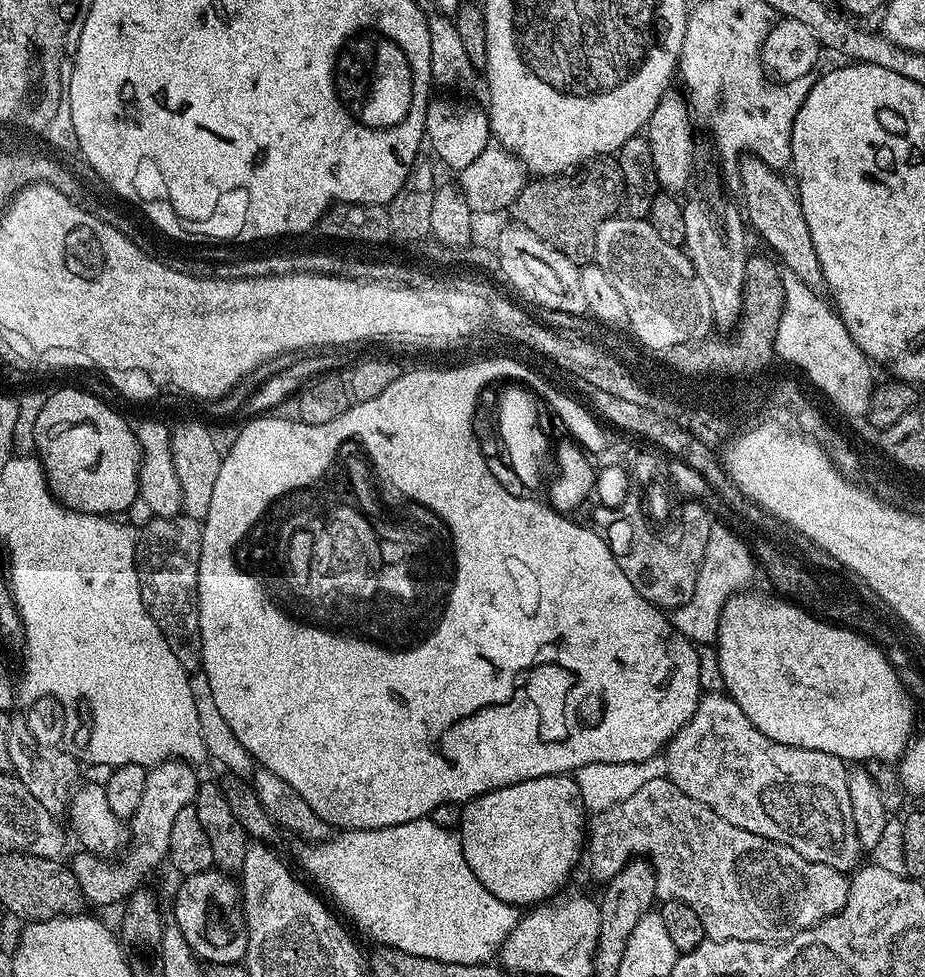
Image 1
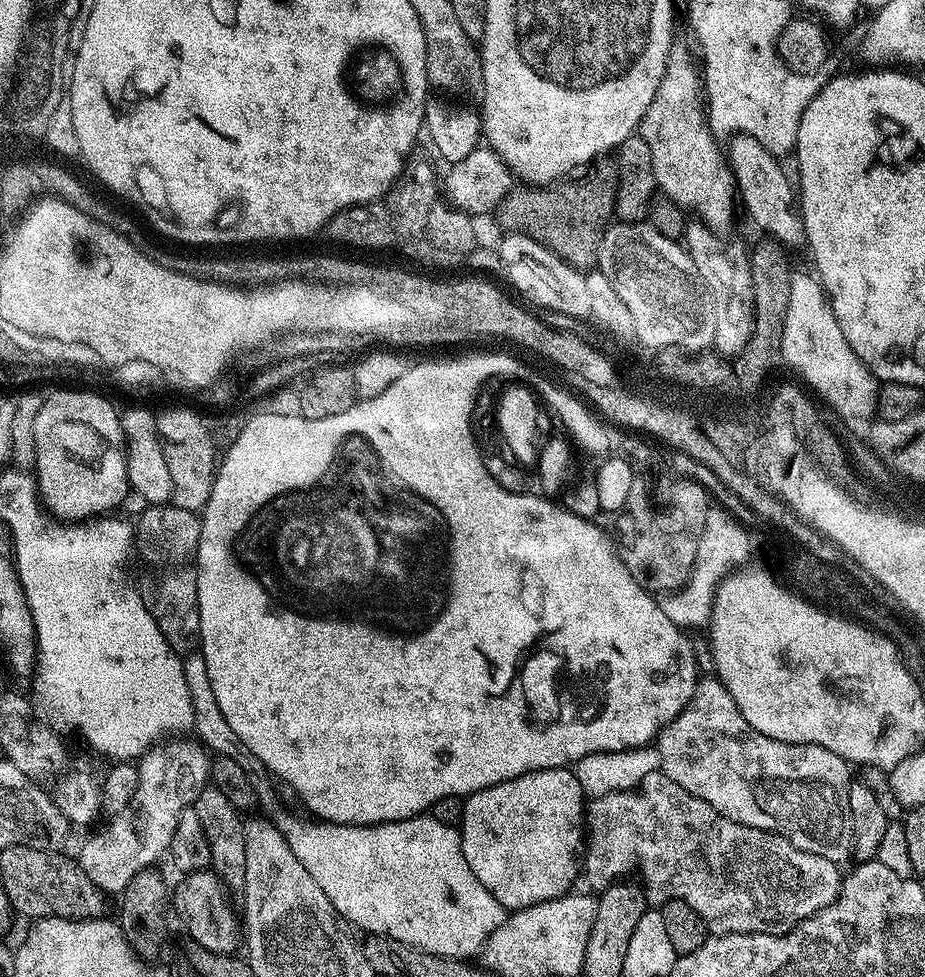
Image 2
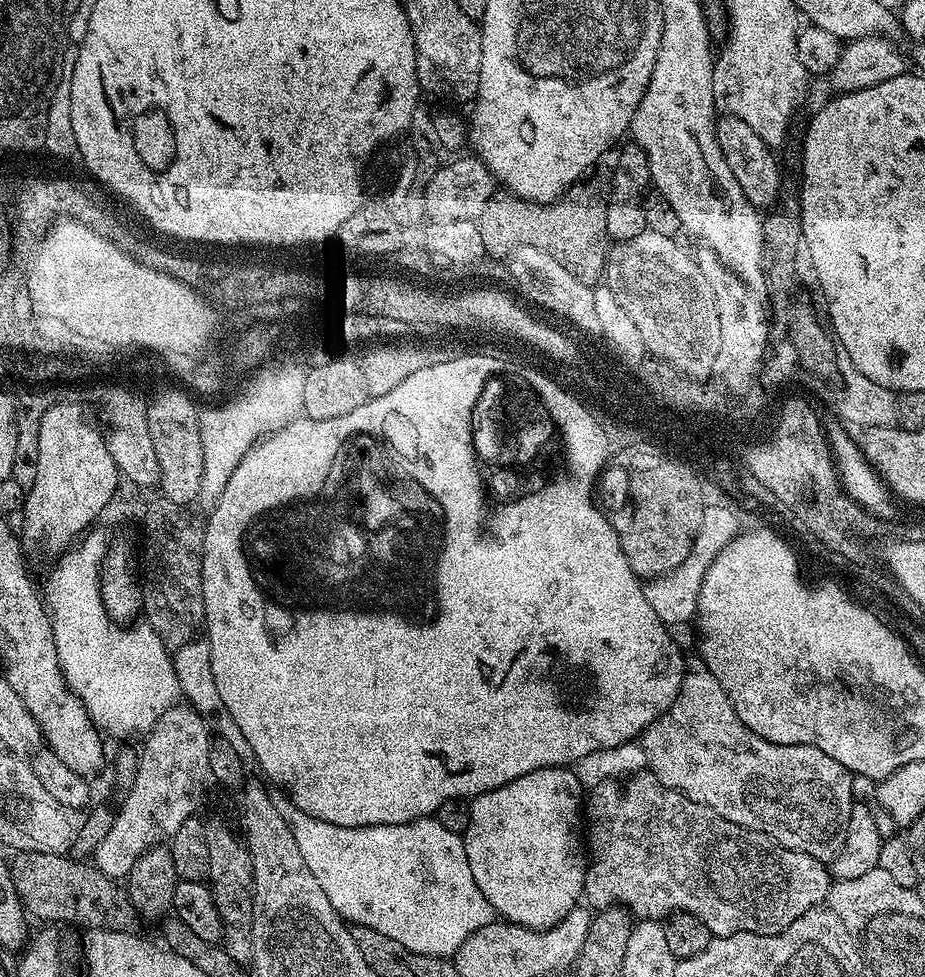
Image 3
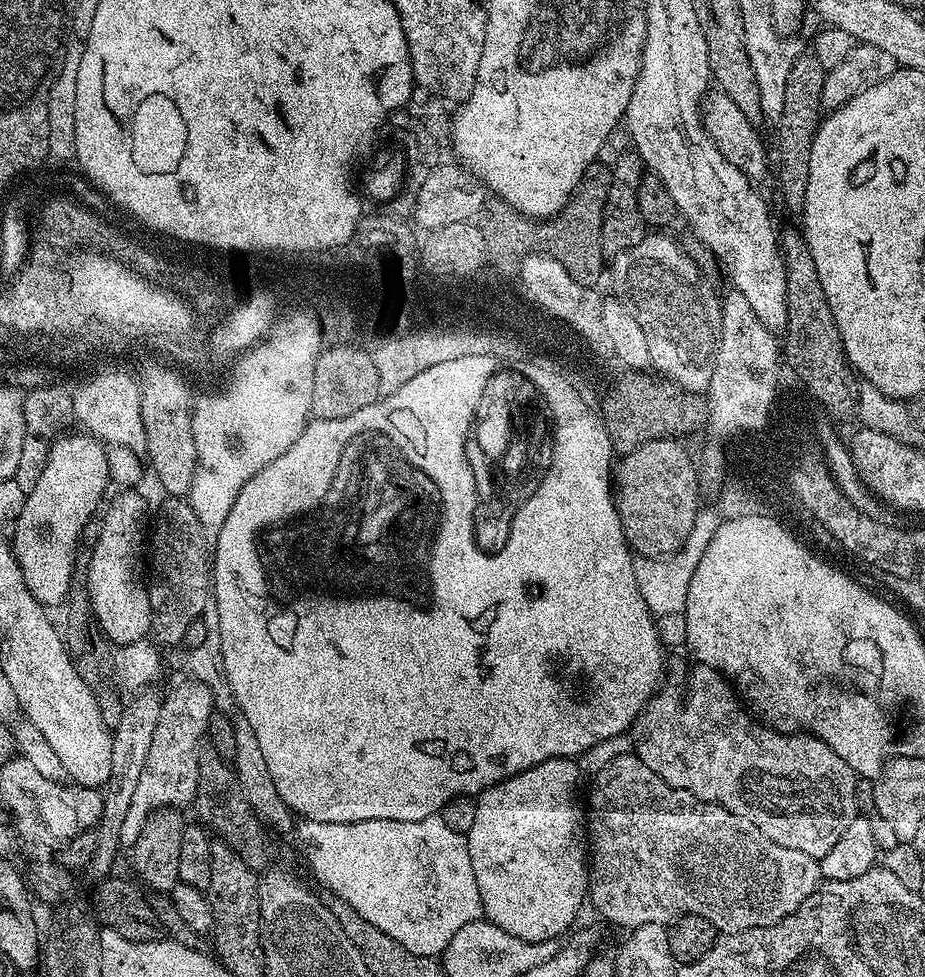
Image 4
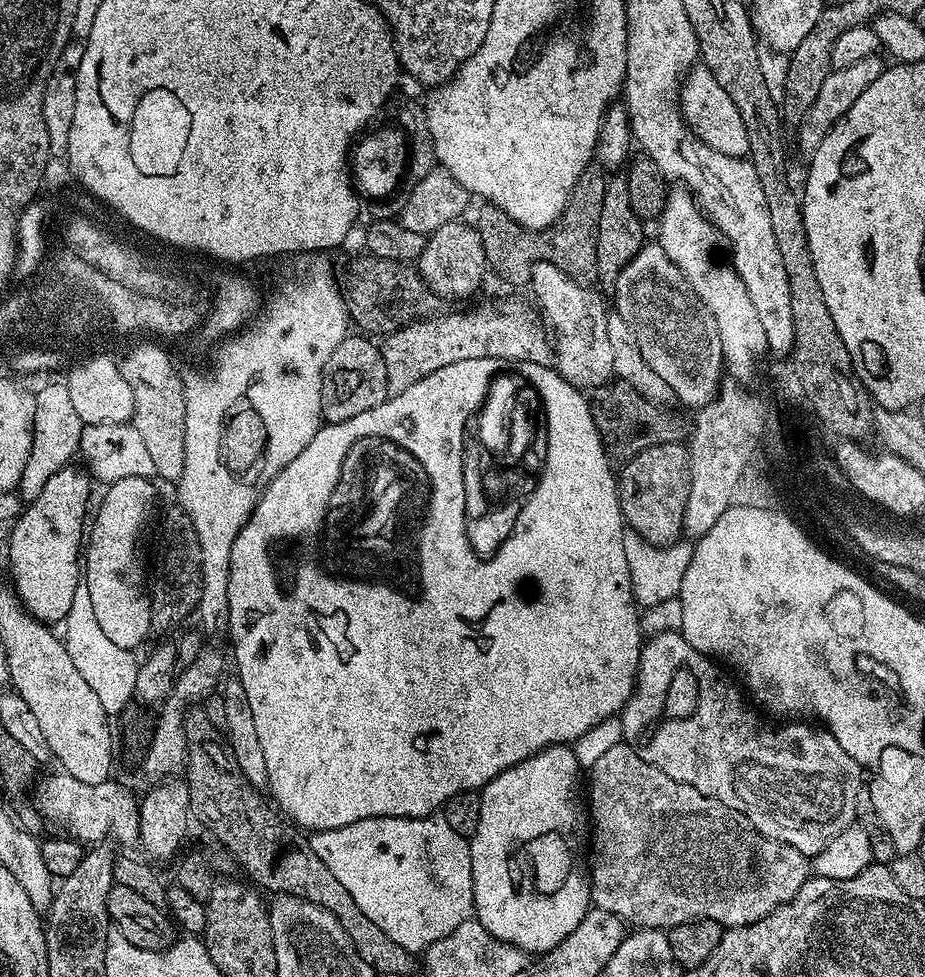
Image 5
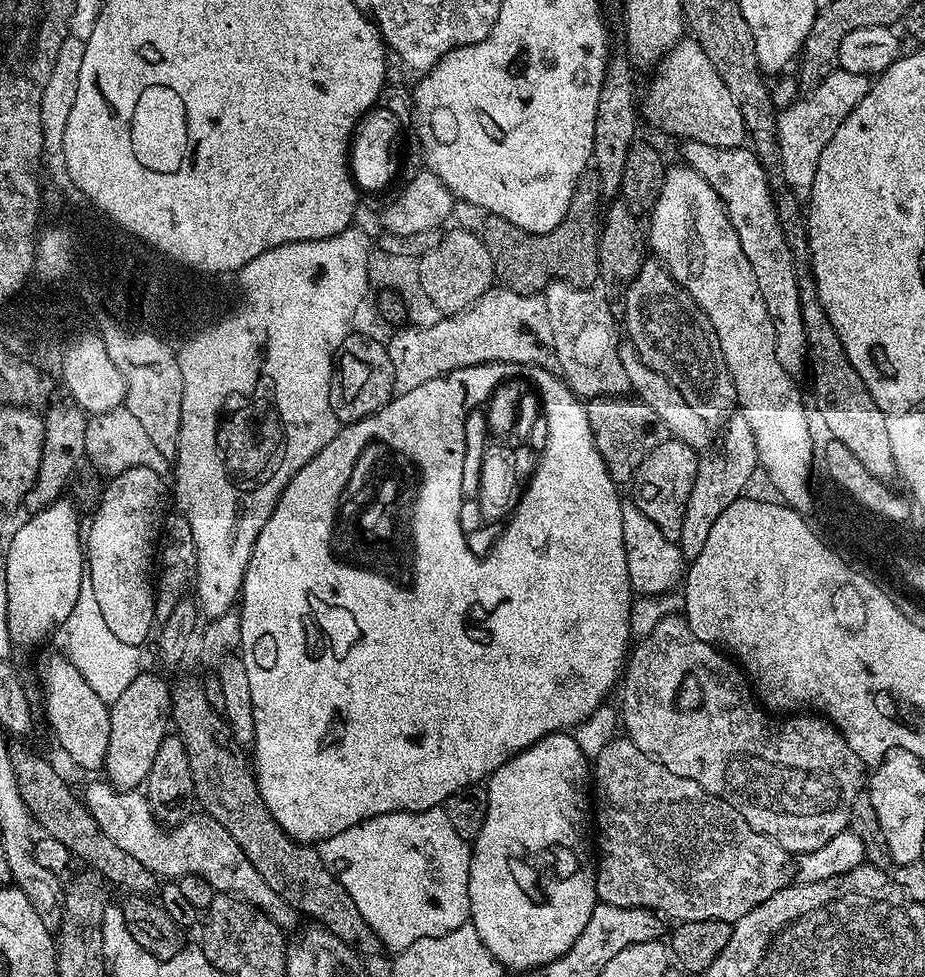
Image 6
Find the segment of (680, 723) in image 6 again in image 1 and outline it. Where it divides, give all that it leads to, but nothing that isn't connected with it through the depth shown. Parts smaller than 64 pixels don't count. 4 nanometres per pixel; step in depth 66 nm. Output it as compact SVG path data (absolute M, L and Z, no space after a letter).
M717 690L717 692L710 693L709 696L708 693L701 695L698 706L690 720L682 725L676 731L675 736L668 741L666 759L668 761L667 777L674 782L674 786L678 786L678 790L682 790L682 794L690 794L690 798L694 798L698 802L702 802L702 806L714 810L714 814L718 814L718 818L726 818L726 822L734 822L734 826L742 826L762 838L770 838L780 844L790 846L794 850L798 850L798 854L802 854L802 858L806 858L815 864L825 864L845 874L851 873L857 867L858 861L856 859L862 855L862 849L854 830L854 814L850 814L849 771L846 769L845 761L825 752L786 746L766 738L766 734L759 732L750 722L750 718L746 718L746 714L742 714L742 710L723 691Z

